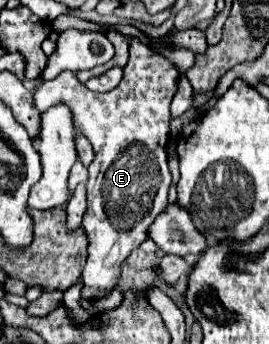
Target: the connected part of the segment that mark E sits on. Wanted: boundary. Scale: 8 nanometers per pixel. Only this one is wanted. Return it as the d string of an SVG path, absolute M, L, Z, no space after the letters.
M129 39L129 63L125 65L121 83L107 93L95 93L89 91L73 71L63 71L55 79L45 81L41 89L35 93L35 105L39 111L49 109L51 105L65 103L73 111L73 125L77 131L81 131L93 145L95 159L89 165L89 181L87 181L87 213L83 217L81 229L87 235L89 241L89 255L87 263L81 273L81 299L85 301L97 301L103 299L119 281L121 265L131 255L133 249L137 249L147 239L147 227L155 221L155 217L163 211L167 205L167 191L171 185L171 173L167 165L167 133L169 133L169 105L173 95L177 93L177 79L179 73L175 65L163 57L161 53L149 49L139 39Z

